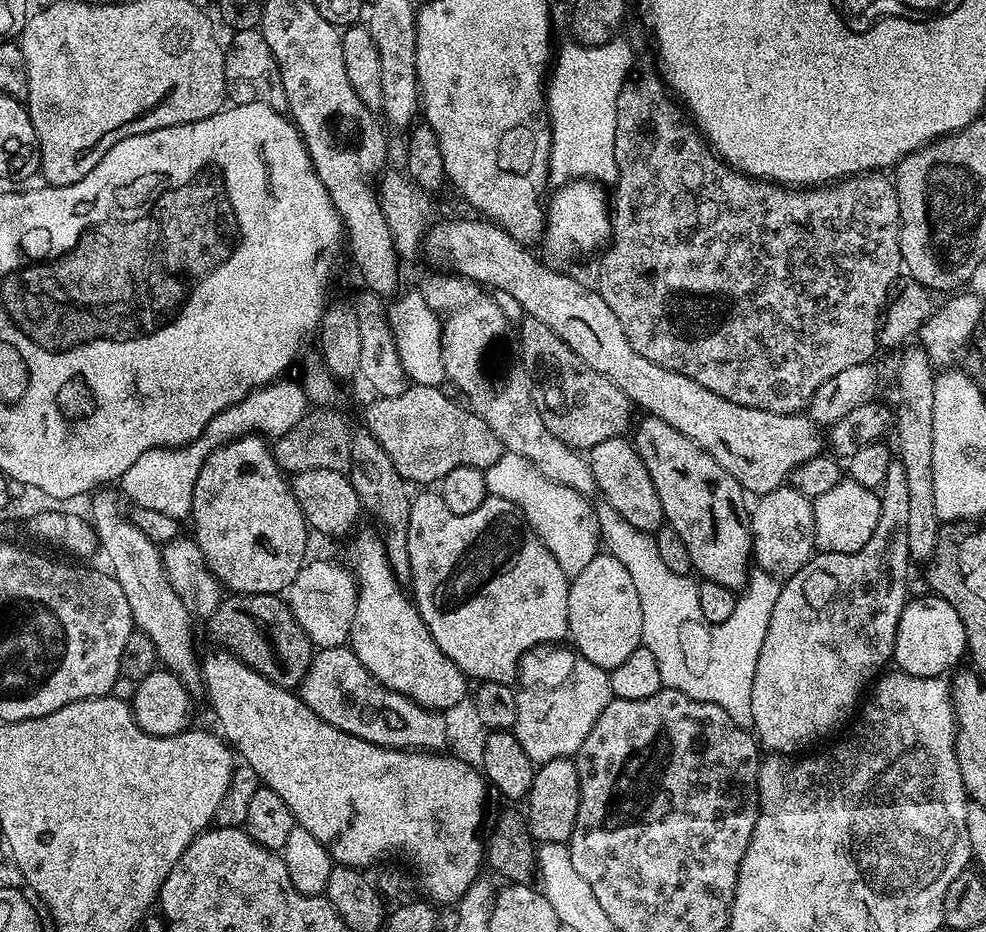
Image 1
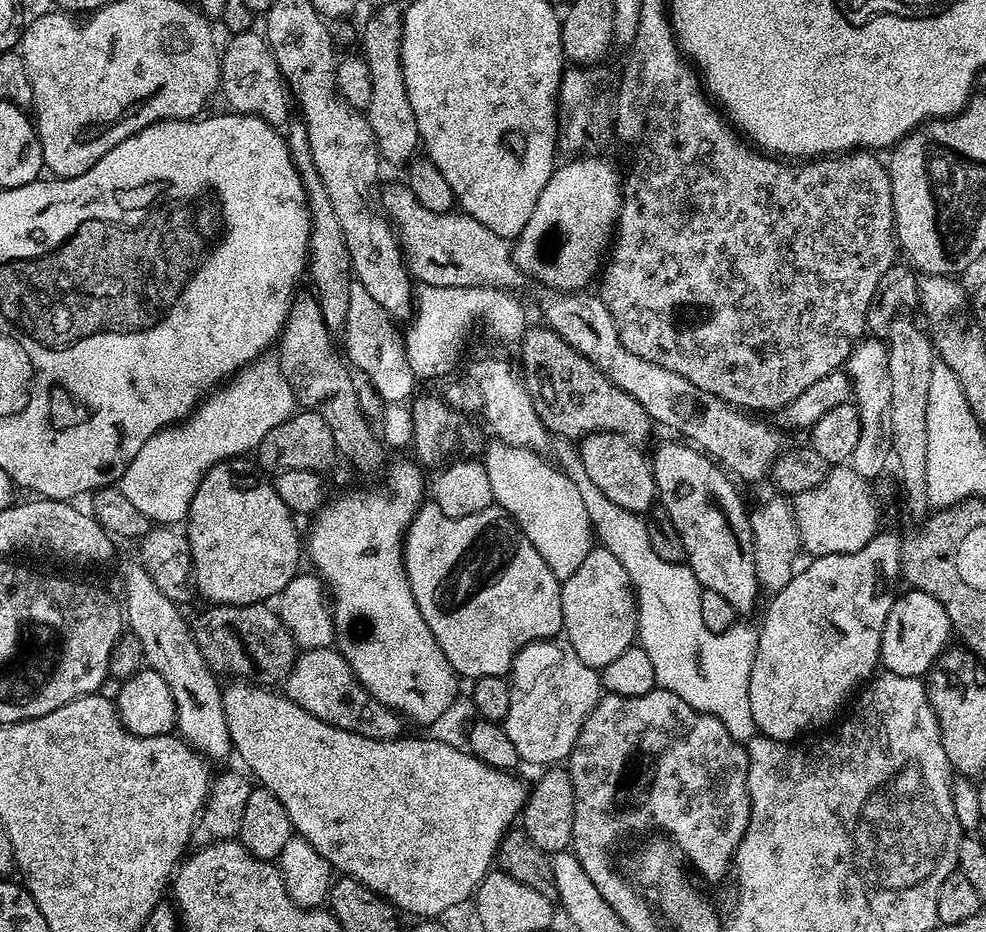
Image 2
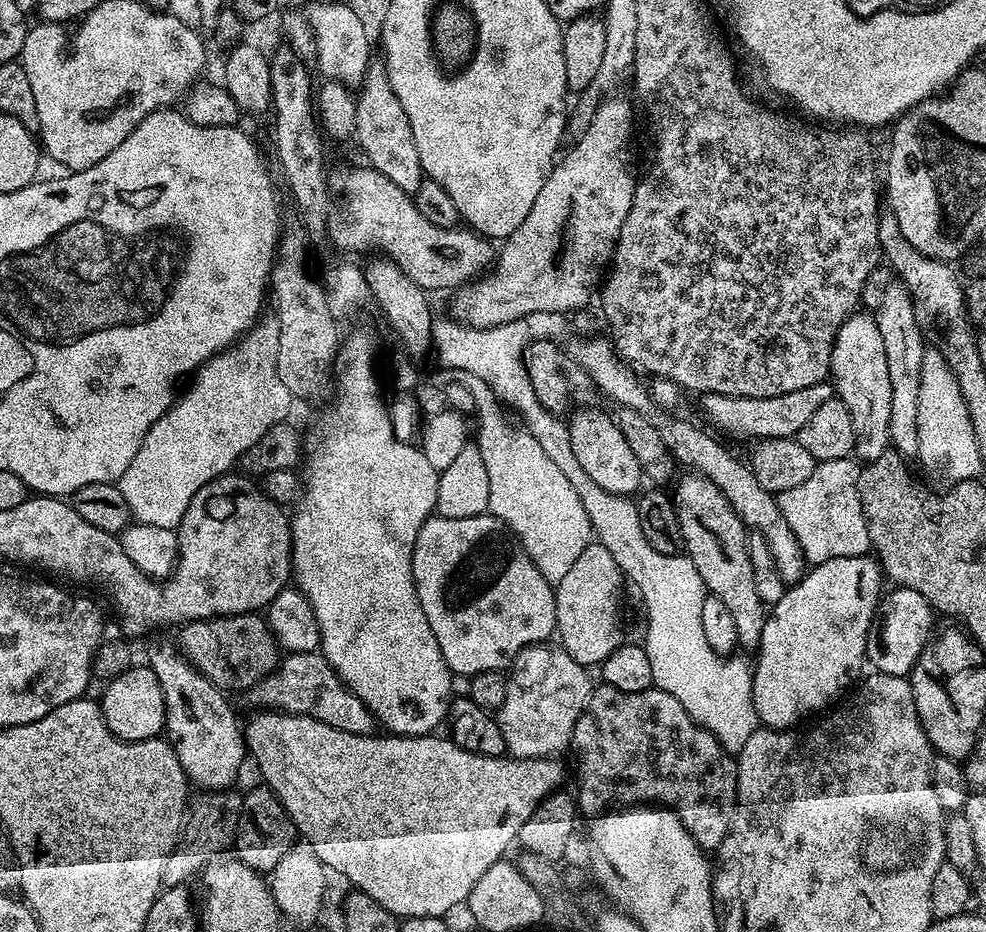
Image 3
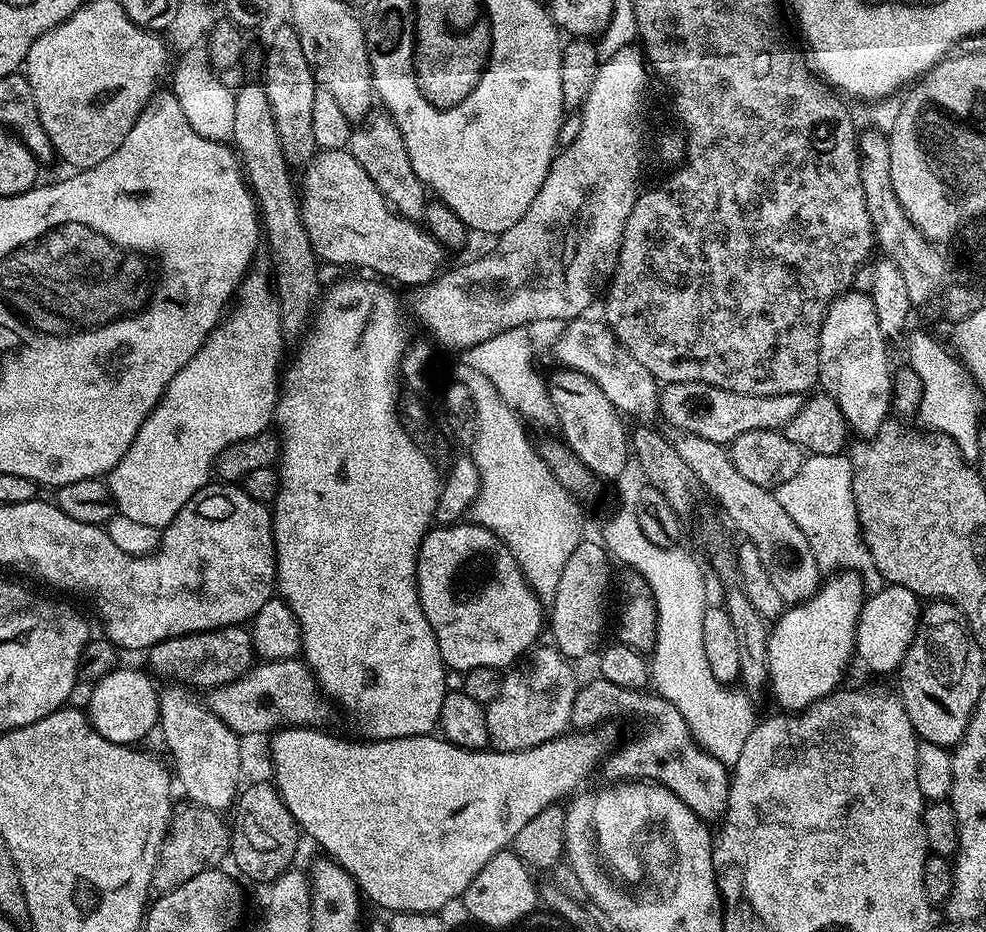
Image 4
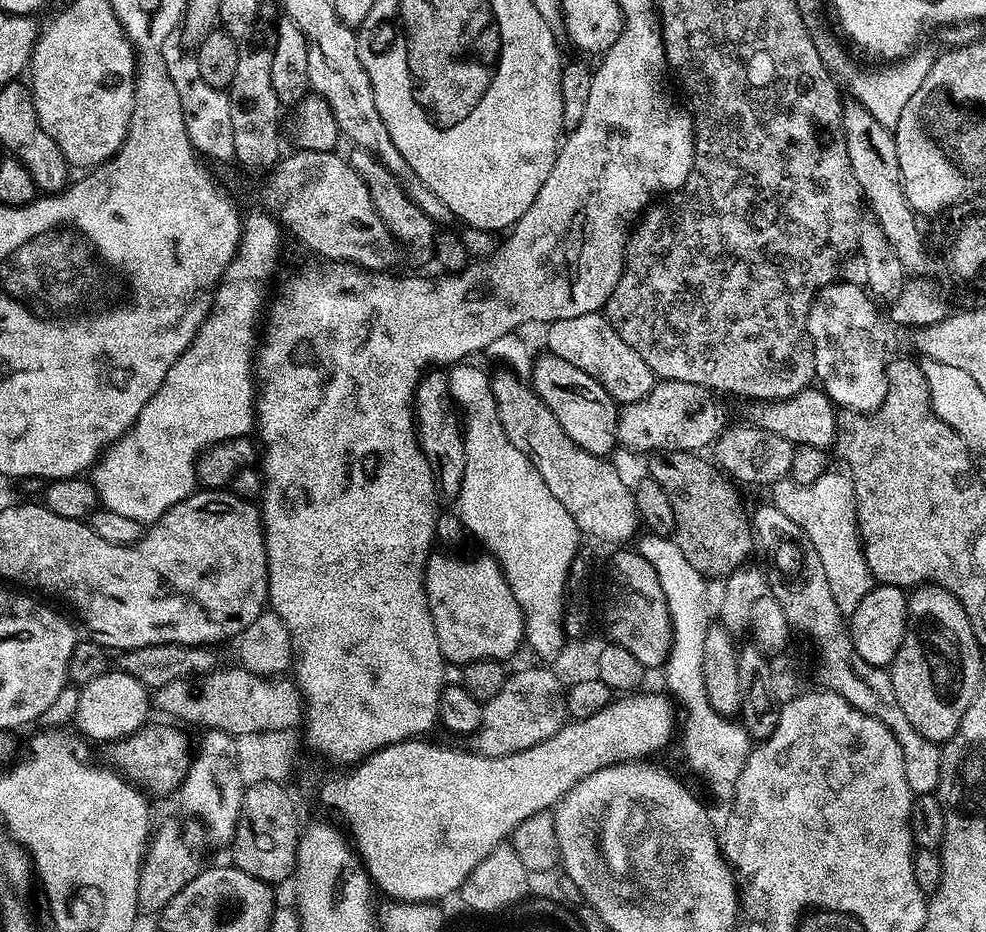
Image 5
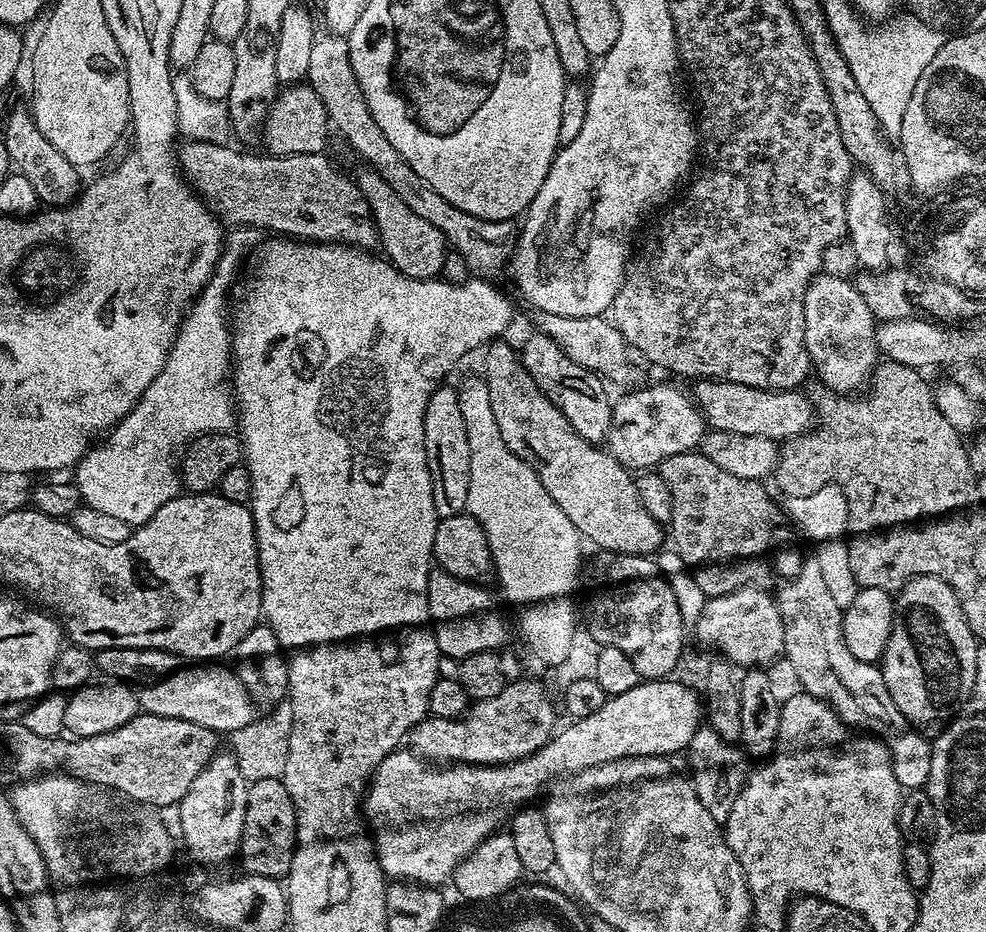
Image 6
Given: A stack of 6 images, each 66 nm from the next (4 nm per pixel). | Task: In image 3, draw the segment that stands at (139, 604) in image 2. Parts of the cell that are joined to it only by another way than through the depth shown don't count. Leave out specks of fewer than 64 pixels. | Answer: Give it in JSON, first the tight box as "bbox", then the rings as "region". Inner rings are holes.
{"bbox":[146,643,246,793],"region":[[[175,643],[158,645],[149,654],[146,664],[154,670],[154,674],[158,674],[158,682],[162,686],[162,698],[166,702],[164,732],[168,743],[172,745],[174,754],[178,754],[178,762],[188,776],[189,785],[196,787],[197,784],[209,793],[231,789],[234,785],[232,783],[240,776],[244,756],[246,760],[246,741],[241,721],[236,721],[236,716],[228,705],[229,697],[195,668]]]}

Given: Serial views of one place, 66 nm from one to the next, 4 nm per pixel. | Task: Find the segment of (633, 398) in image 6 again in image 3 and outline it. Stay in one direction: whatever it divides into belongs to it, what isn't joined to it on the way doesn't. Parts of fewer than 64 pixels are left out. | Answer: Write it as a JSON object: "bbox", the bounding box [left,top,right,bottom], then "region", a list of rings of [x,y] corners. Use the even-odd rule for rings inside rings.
{"bbox":[700,382,833,441],"region":[[[821,382],[802,386],[802,390],[790,390],[790,394],[774,394],[774,398],[746,398],[745,396],[719,396],[713,392],[701,395],[700,404],[716,428],[732,436],[756,436],[757,441],[799,437],[802,426],[814,418],[814,410],[822,402],[833,399],[831,383]]]}

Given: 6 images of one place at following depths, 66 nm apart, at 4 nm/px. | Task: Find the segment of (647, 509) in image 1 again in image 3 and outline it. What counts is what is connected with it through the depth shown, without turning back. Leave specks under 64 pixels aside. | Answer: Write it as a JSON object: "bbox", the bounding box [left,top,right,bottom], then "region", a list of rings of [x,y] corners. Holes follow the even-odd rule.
{"bbox":[566,408,642,497],"region":[[[596,408],[574,412],[567,417],[566,423],[570,430],[570,446],[574,450],[574,458],[578,458],[582,470],[586,470],[586,474],[590,474],[590,478],[594,478],[594,482],[598,482],[598,486],[610,494],[631,497],[639,493],[642,488],[640,463],[638,458],[634,458],[634,450],[630,450],[630,442],[626,442],[626,434],[622,434],[615,419]]]}

